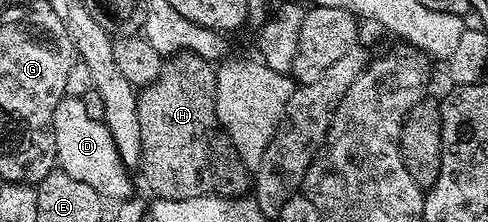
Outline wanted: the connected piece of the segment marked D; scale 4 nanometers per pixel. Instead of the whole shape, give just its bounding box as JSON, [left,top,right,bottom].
[53,96,134,200]

